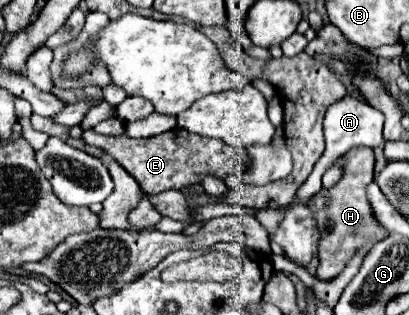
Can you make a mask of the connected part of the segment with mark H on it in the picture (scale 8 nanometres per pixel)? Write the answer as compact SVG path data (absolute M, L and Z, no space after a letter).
M352 148L344 158L346 164L340 182L330 190L326 190L326 197L330 198L330 204L328 208L316 214L322 230L322 240L318 246L320 264L316 270L318 280L336 278L346 268L348 260L352 260L356 248L364 246L364 240L372 240L372 244L376 244L384 240L384 236L388 236L388 230L382 224L378 224L366 196L366 186L374 180L374 152L368 152L366 148Z

